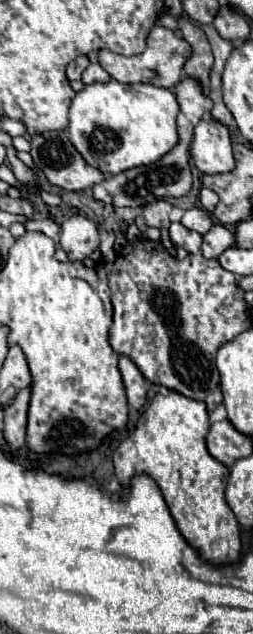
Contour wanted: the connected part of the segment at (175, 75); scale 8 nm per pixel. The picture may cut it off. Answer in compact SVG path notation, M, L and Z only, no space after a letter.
M160 25L152 27L152 31L148 35L146 51L142 55L126 57L126 55L118 55L108 49L102 49L98 53L100 65L110 73L112 79L116 79L120 83L152 83L156 87L166 87L166 89L172 89L182 79L184 63L190 57L192 57L192 47L184 39L176 37L170 29L160 27Z

